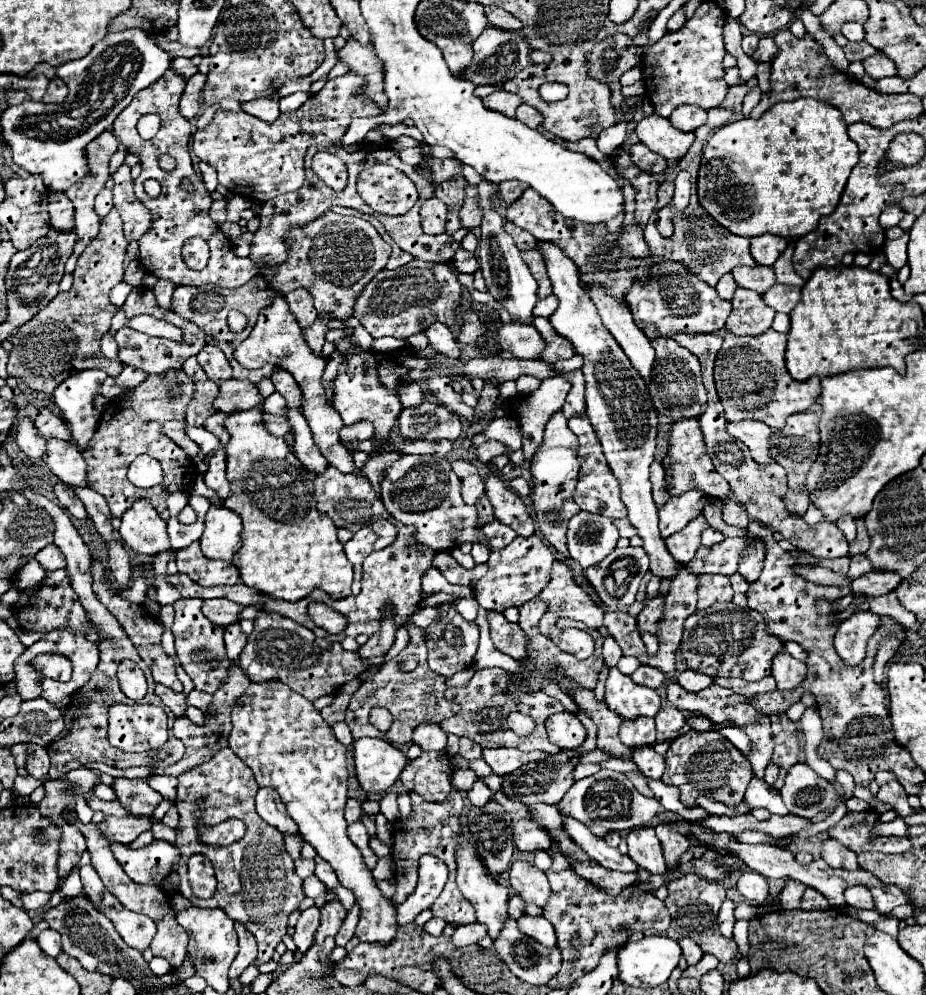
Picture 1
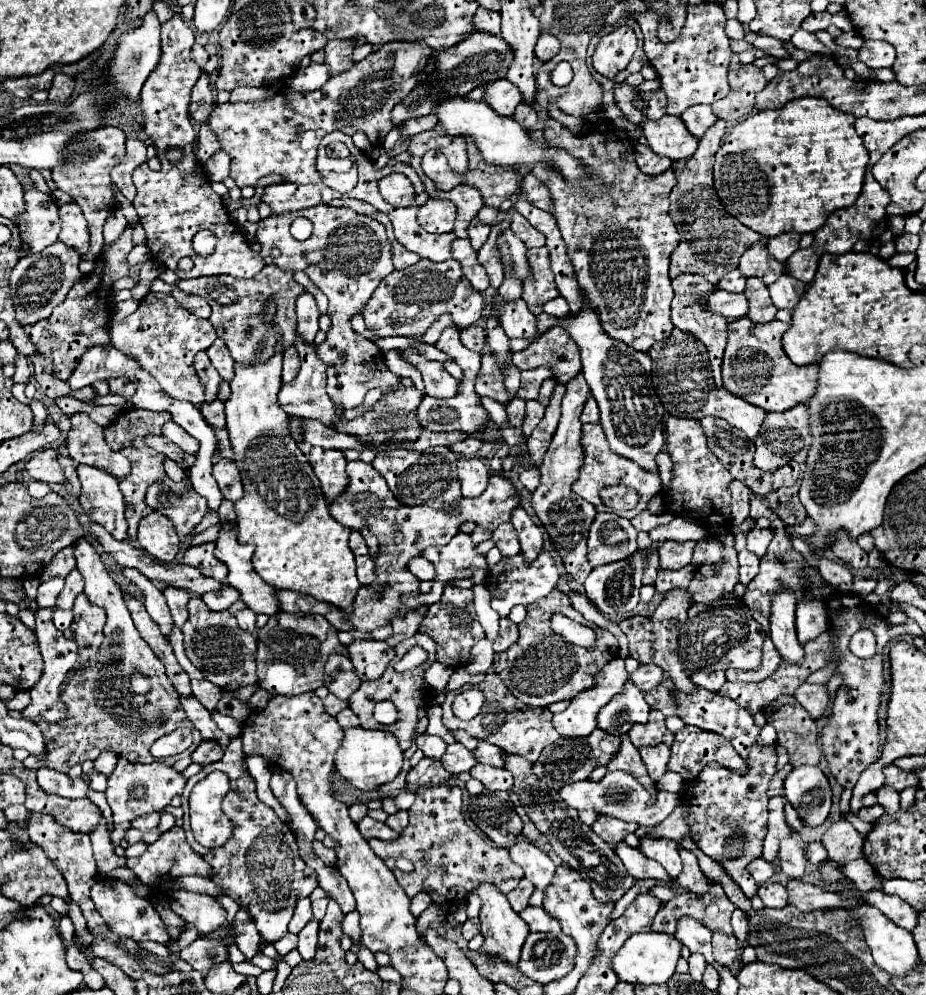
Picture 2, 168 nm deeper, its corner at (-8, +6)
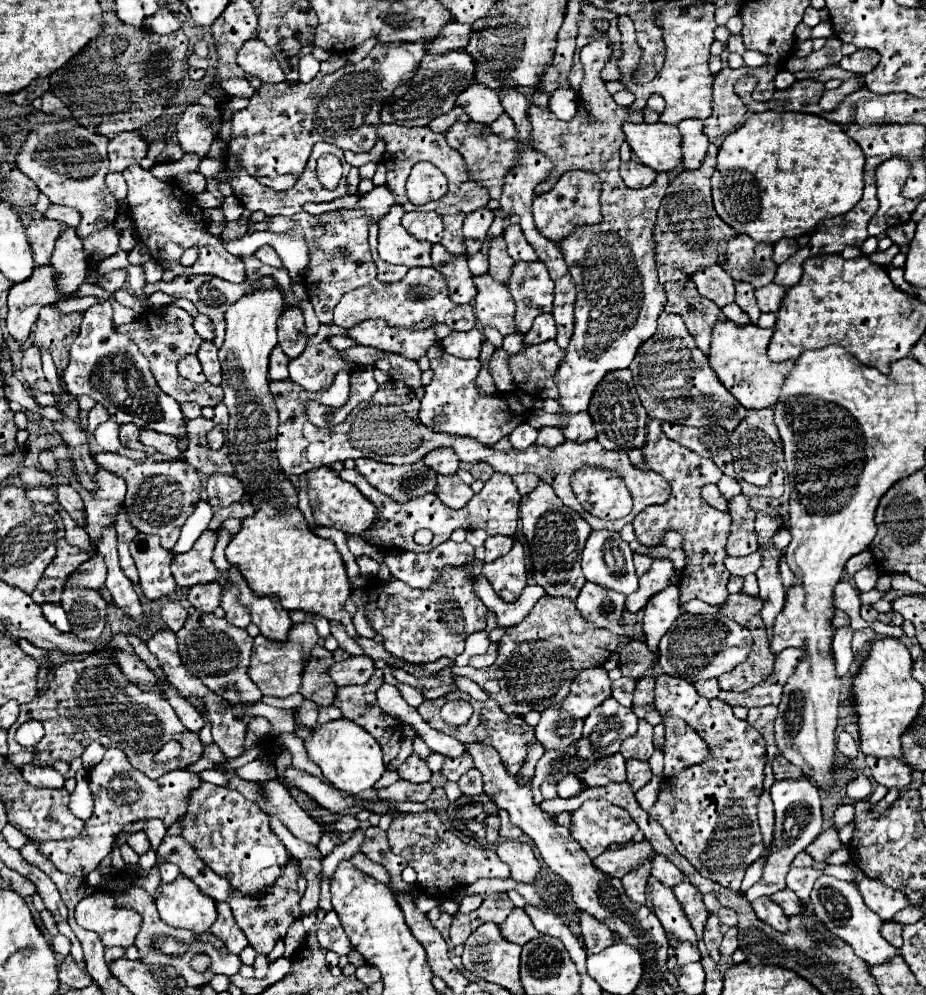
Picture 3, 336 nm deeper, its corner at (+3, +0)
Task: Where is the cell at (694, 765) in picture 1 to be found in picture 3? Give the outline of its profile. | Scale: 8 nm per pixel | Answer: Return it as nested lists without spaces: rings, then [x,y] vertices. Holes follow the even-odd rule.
[[[670,718],[664,720],[666,736],[664,736],[664,778],[676,776],[684,768],[700,764],[708,760],[710,748],[700,738],[696,730],[692,730],[684,720]]]

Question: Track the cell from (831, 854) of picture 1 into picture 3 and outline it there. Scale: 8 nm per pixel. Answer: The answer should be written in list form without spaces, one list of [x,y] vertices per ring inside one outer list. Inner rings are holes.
[[[830,828],[824,830],[808,848],[806,852],[814,858],[814,860],[828,860],[838,848],[842,848],[842,842],[838,838],[838,830]]]

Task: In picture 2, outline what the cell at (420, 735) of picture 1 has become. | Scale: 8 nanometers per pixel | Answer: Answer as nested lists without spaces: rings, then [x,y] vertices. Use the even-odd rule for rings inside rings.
[[[431,734],[419,736],[417,746],[427,758],[433,758],[433,760],[441,760],[441,756],[445,754],[445,748],[447,748],[447,744],[439,736],[431,736]]]

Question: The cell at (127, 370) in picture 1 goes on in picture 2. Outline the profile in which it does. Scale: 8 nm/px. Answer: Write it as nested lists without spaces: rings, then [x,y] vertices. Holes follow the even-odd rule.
[[[125,378],[109,380],[109,390],[111,390],[111,394],[119,394],[119,396],[123,396],[127,400],[135,394],[135,386],[129,380],[125,380]]]

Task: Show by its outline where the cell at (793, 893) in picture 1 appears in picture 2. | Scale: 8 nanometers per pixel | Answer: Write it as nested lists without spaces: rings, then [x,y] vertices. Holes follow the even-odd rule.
[[[791,832],[791,836],[783,838],[779,844],[779,866],[791,878],[801,878],[805,872],[805,848],[807,844],[797,832]]]

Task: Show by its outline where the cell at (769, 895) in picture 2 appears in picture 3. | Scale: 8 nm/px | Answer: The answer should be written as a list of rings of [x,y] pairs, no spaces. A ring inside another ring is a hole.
[[[762,896],[762,898],[754,900],[754,902],[752,902],[752,908],[754,908],[754,912],[756,912],[756,916],[758,916],[760,920],[764,920],[766,924],[770,924],[770,926],[776,928],[778,932],[784,932],[784,930],[788,928],[788,918],[784,916],[782,908],[780,908],[776,902],[772,902],[770,898]]]

